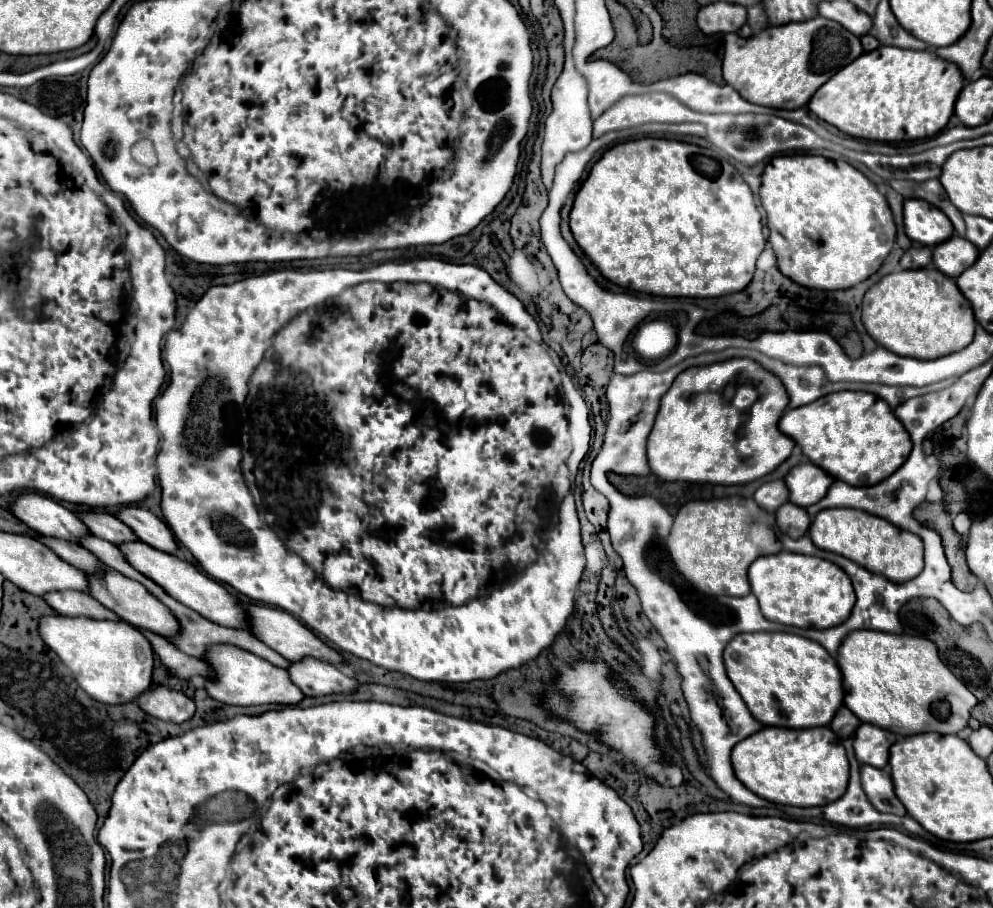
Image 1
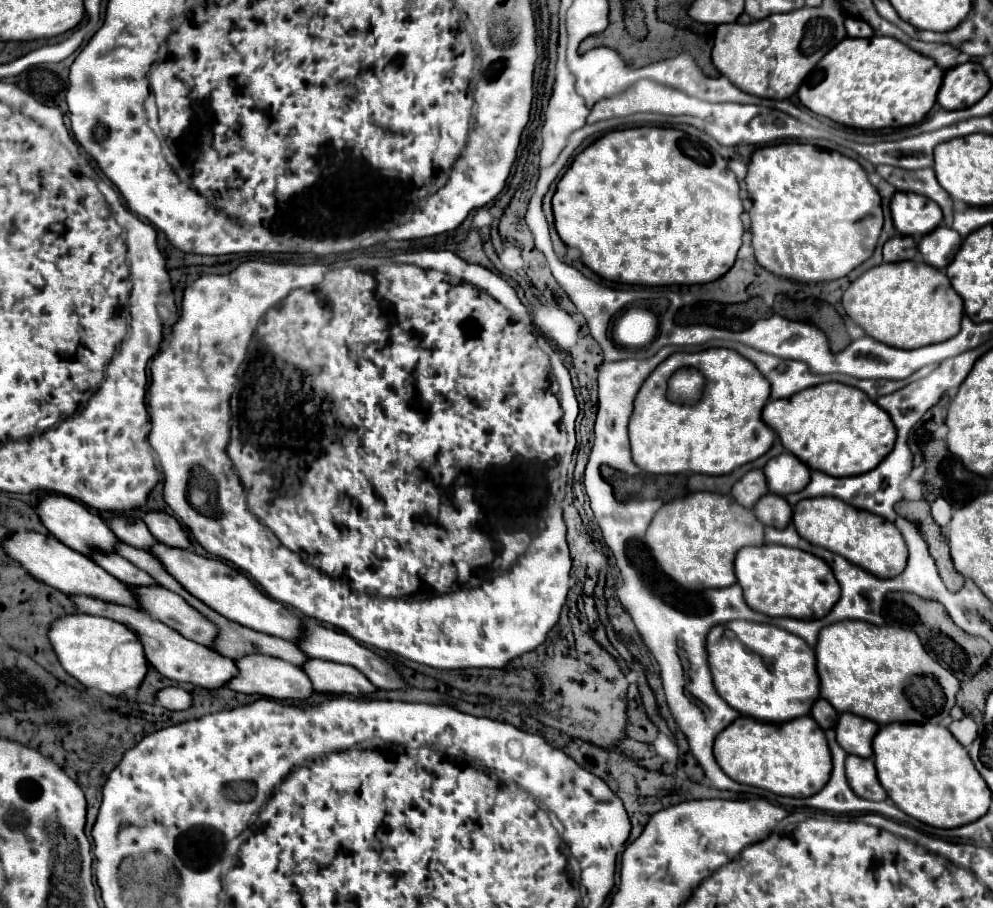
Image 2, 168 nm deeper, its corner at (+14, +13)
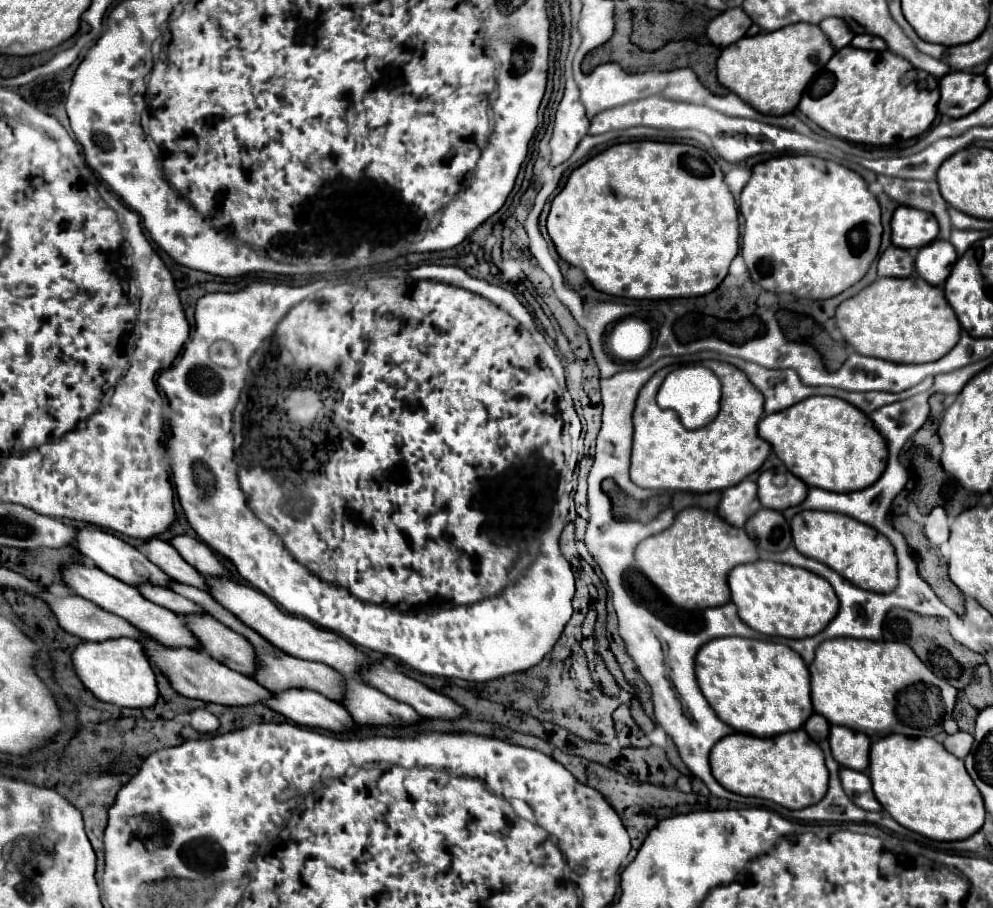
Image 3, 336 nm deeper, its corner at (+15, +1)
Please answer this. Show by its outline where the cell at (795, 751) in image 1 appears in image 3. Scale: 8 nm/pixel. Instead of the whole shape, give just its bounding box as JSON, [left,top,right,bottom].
[711,730,829,810]

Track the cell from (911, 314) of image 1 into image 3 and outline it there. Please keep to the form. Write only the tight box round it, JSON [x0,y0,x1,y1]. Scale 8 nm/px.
[837,276,961,362]

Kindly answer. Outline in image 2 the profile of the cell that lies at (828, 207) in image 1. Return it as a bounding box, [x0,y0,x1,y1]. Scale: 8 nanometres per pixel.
[746,142,884,282]

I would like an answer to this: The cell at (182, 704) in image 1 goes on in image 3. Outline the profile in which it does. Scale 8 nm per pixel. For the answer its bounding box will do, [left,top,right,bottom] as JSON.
[189,708,219,732]

